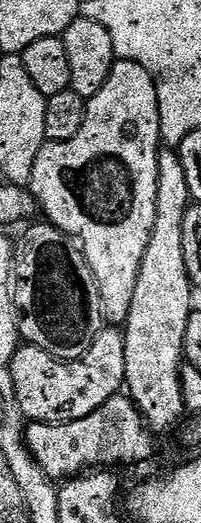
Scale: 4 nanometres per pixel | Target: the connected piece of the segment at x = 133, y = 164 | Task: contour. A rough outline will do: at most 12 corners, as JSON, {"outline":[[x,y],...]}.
{"outline":[[114,60],[27,189],[124,326],[155,227],[153,78]]}

